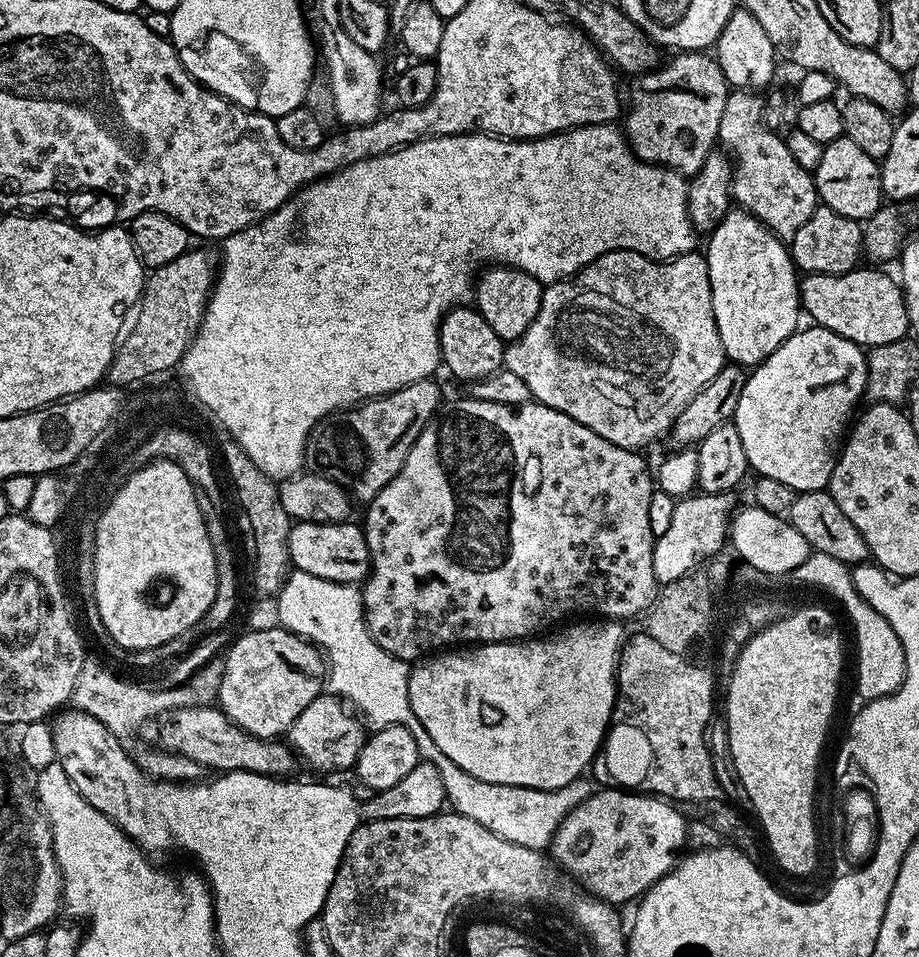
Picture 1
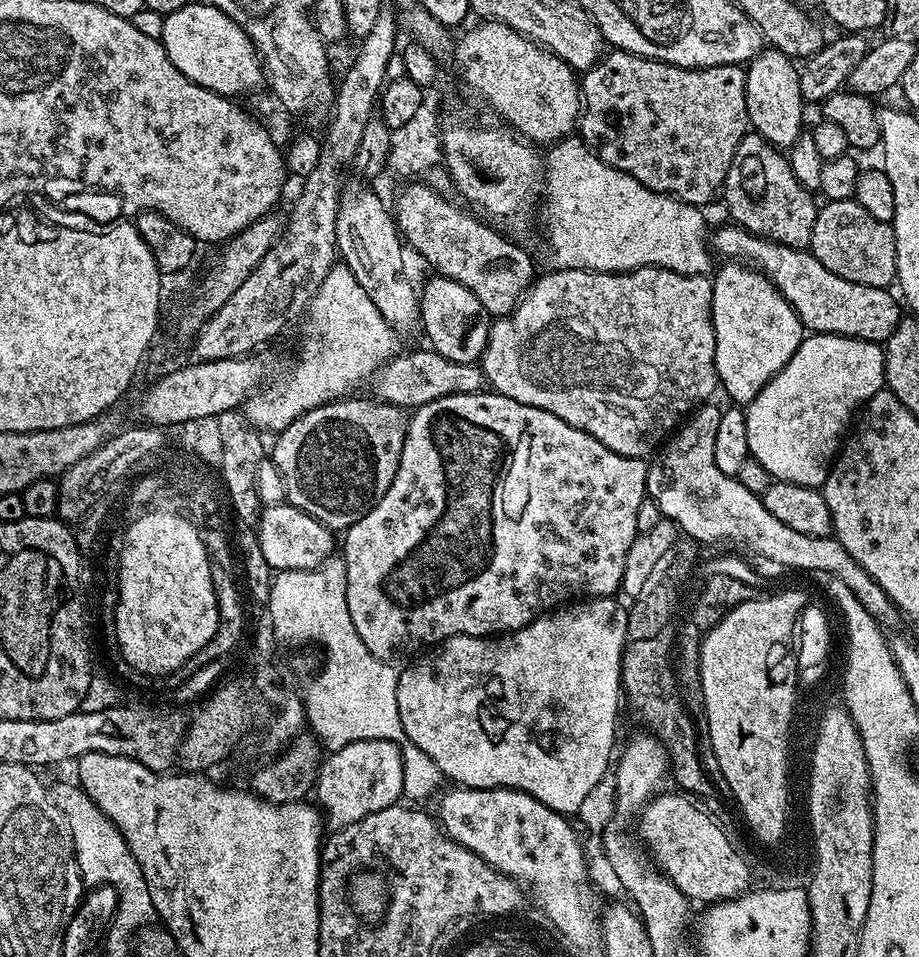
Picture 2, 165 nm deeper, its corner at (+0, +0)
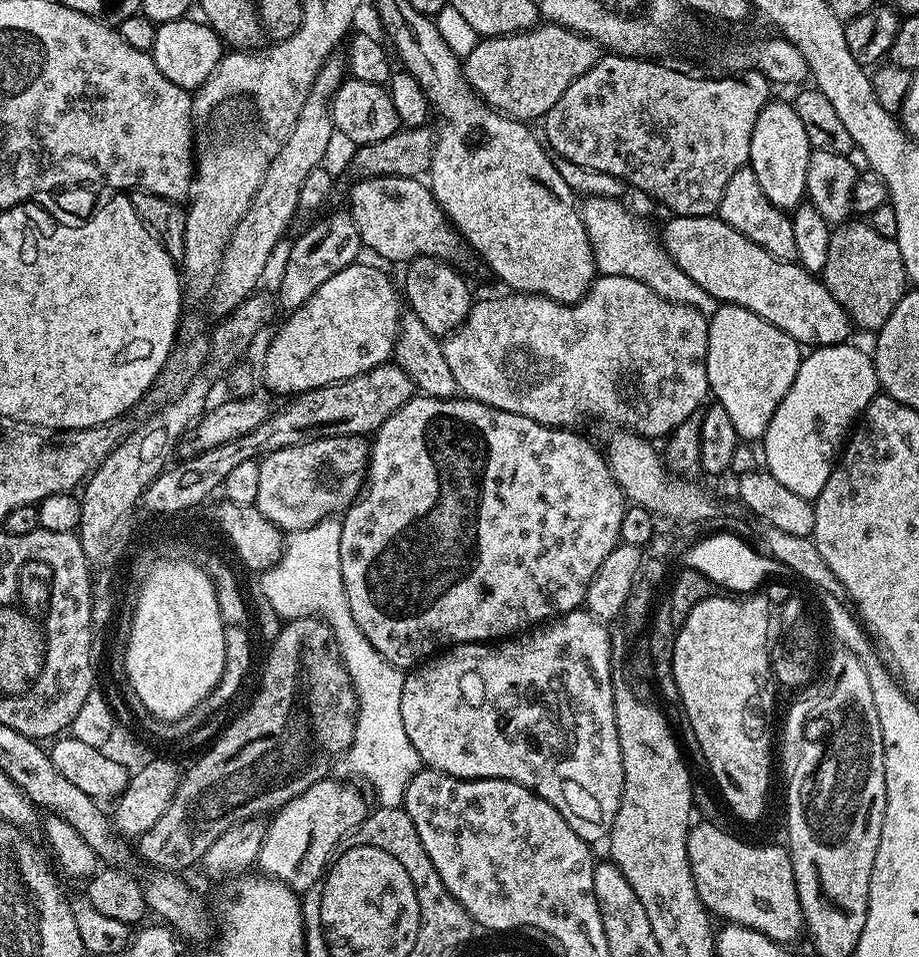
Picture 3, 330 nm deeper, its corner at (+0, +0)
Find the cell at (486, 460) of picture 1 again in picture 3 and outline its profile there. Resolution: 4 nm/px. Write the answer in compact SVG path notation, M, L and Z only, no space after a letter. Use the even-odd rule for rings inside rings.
M423 394L413 395L411 400L408 400L394 414L390 414L390 418L386 418L382 422L382 426L376 429L370 440L370 455L368 457L368 470L363 493L360 499L348 507L348 511L343 513L342 516L342 550L340 551L342 554L342 582L346 586L346 598L350 602L354 622L362 630L362 634L366 634L370 646L374 646L374 650L378 650L378 654L382 654L382 658L389 660L396 668L411 670L417 664L429 659L433 654L447 649L449 646L496 642L501 638L508 638L513 634L519 634L531 629L533 626L539 626L555 617L563 616L566 612L577 611L587 601L588 587L594 578L594 574L598 574L598 570L606 562L606 554L610 554L610 550L614 550L616 545L621 543L620 531L622 530L622 514L626 507L626 497L622 486L618 486L618 482L610 470L605 453L601 449L599 452L586 437L579 436L578 433L579 431L567 428L548 428L546 425L534 422L522 414L491 408L477 400L467 398L443 400L442 398L434 398Z

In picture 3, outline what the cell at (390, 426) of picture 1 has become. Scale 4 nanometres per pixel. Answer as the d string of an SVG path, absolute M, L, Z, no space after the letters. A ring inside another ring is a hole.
M318 436L314 440L303 440L301 444L267 453L259 461L258 498L255 506L284 534L301 532L318 522L343 514L363 493L369 455L369 441L362 436Z

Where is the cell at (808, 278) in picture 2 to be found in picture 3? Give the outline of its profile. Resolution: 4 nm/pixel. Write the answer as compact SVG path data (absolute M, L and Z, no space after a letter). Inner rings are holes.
M673 215L672 221L662 228L664 248L674 258L674 262L683 272L690 274L706 294L710 294L720 304L737 304L778 326L790 338L794 338L801 346L823 346L826 344L842 344L854 332L852 319L846 310L830 294L823 279L817 278L808 272L799 262L779 260L762 246L750 242L750 238L743 236L734 226L721 220L719 215L710 216L678 216Z

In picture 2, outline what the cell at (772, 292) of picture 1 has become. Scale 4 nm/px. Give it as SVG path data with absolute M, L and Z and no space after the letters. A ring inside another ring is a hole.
M740 262L717 267L712 281L712 321L716 339L716 379L736 406L747 406L790 362L806 329L798 314L763 272Z

